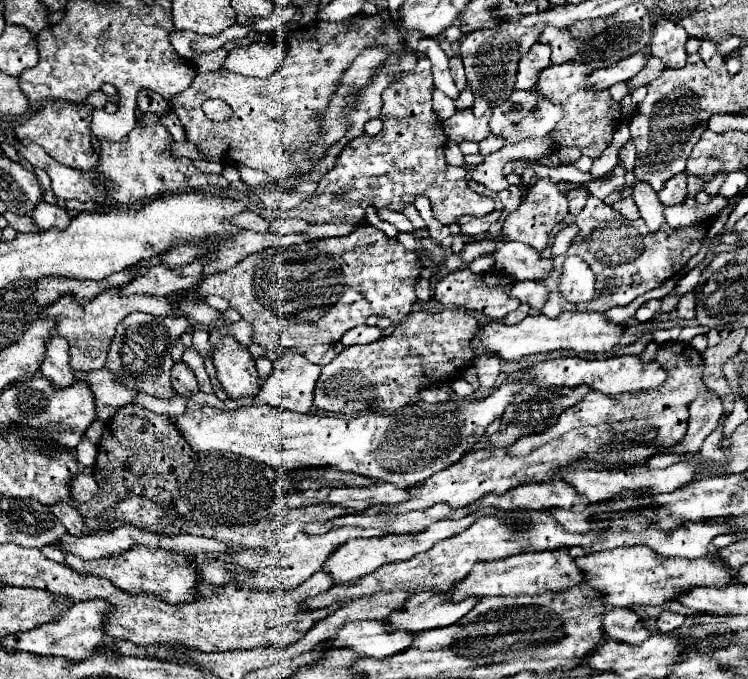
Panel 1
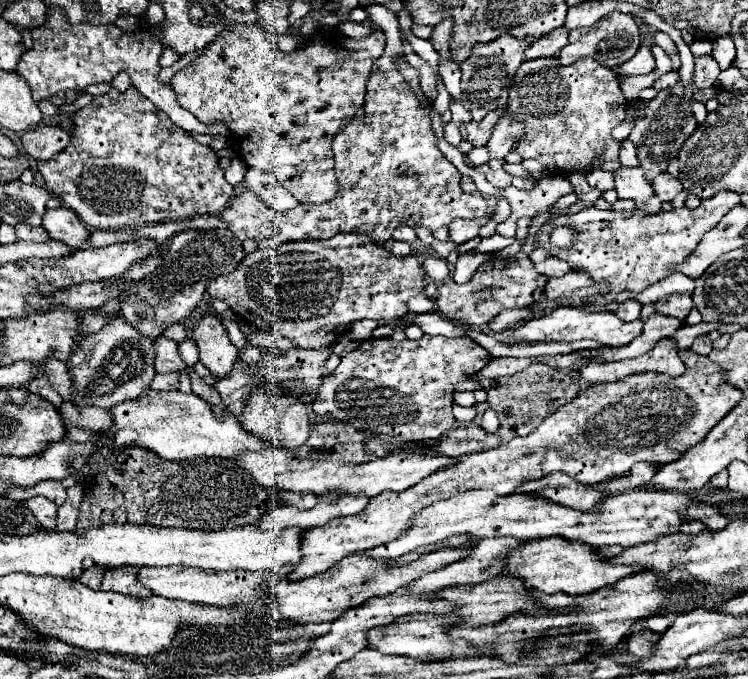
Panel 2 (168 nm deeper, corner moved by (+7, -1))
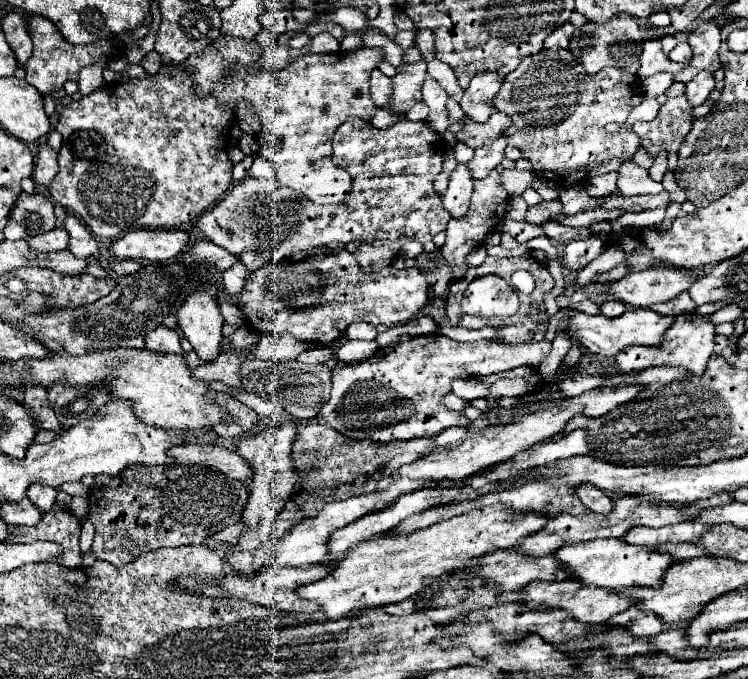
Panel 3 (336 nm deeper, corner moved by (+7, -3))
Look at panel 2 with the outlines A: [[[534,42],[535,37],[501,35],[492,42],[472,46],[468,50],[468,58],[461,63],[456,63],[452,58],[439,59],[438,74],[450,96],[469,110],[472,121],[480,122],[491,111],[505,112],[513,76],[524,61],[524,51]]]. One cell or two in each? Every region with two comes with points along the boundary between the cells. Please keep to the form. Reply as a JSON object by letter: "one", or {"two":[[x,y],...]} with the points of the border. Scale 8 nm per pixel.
{"A":{"two":[[460,63],[461,77],[459,86],[461,89],[461,102]]}}

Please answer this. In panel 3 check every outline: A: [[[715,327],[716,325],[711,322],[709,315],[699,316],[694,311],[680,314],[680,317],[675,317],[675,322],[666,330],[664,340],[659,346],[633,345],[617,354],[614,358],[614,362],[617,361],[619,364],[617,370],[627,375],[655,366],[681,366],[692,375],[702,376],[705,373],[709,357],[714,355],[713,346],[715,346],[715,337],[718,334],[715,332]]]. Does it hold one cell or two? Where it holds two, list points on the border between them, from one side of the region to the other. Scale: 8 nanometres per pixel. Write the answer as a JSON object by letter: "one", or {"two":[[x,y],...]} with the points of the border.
{"A":"one"}

